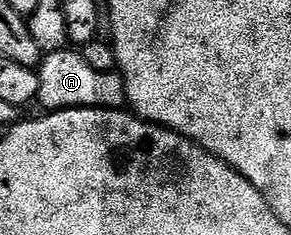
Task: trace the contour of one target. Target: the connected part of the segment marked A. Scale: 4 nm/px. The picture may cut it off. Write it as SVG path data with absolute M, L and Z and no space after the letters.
M70 47L43 56L43 60L38 67L38 80L40 81L40 89L38 90L37 102L47 112L62 111L64 108L108 108L110 110L121 110L127 104L126 86L124 85L122 75L116 71L100 73L99 70L93 69L88 61L84 60L79 50Z

